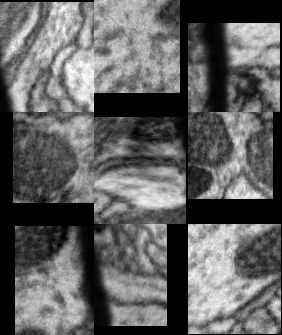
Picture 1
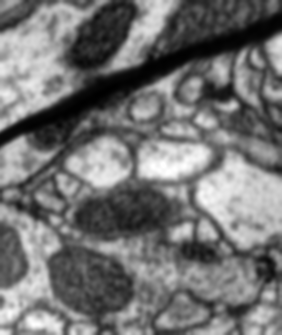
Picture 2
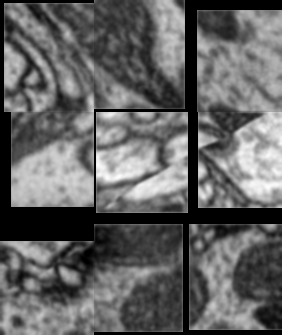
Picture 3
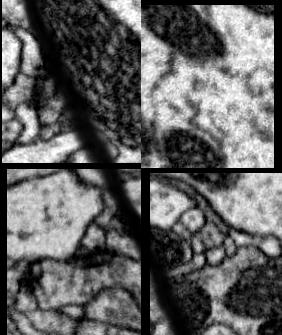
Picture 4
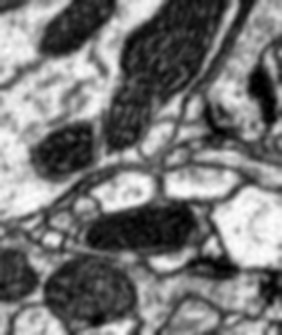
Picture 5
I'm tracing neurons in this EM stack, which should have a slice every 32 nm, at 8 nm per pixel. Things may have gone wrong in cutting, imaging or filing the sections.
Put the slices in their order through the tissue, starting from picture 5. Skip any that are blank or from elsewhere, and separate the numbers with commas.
5, 4, 1, 2, 3

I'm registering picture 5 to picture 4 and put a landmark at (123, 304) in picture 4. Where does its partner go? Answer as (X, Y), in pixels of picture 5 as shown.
(182, 316)

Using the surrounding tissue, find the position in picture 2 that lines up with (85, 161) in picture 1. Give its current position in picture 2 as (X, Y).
(142, 289)

